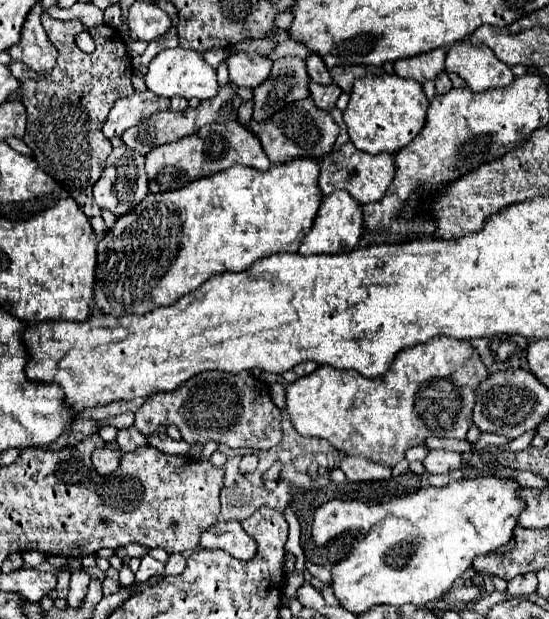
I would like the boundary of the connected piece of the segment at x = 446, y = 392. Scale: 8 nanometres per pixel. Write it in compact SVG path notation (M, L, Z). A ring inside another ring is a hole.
M436 336L432 338L430 342L426 344L418 344L418 346L412 346L412 348L406 348L402 350L396 358L394 358L394 364L390 366L390 370L384 374L384 376L378 376L378 378L366 378L362 374L358 374L356 370L336 370L332 366L318 366L312 374L308 376L302 376L298 378L294 384L288 386L288 394L286 394L286 410L292 418L292 424L294 428L302 434L302 436L316 436L316 438L324 438L328 440L334 448L338 448L340 452L348 454L348 456L362 456L362 458L368 458L372 462L378 462L378 464L386 464L390 468L394 468L404 456L406 456L406 450L412 448L412 446L418 446L418 444L424 444L426 438L430 436L442 436L442 438L458 438L458 440L464 440L466 438L466 432L470 430L470 426L474 424L472 422L472 408L474 408L474 402L476 402L476 388L490 376L490 372L486 370L486 366L482 366L482 360L478 358L478 350L474 350L470 346L468 340L454 340L454 338L448 338L448 336Z

